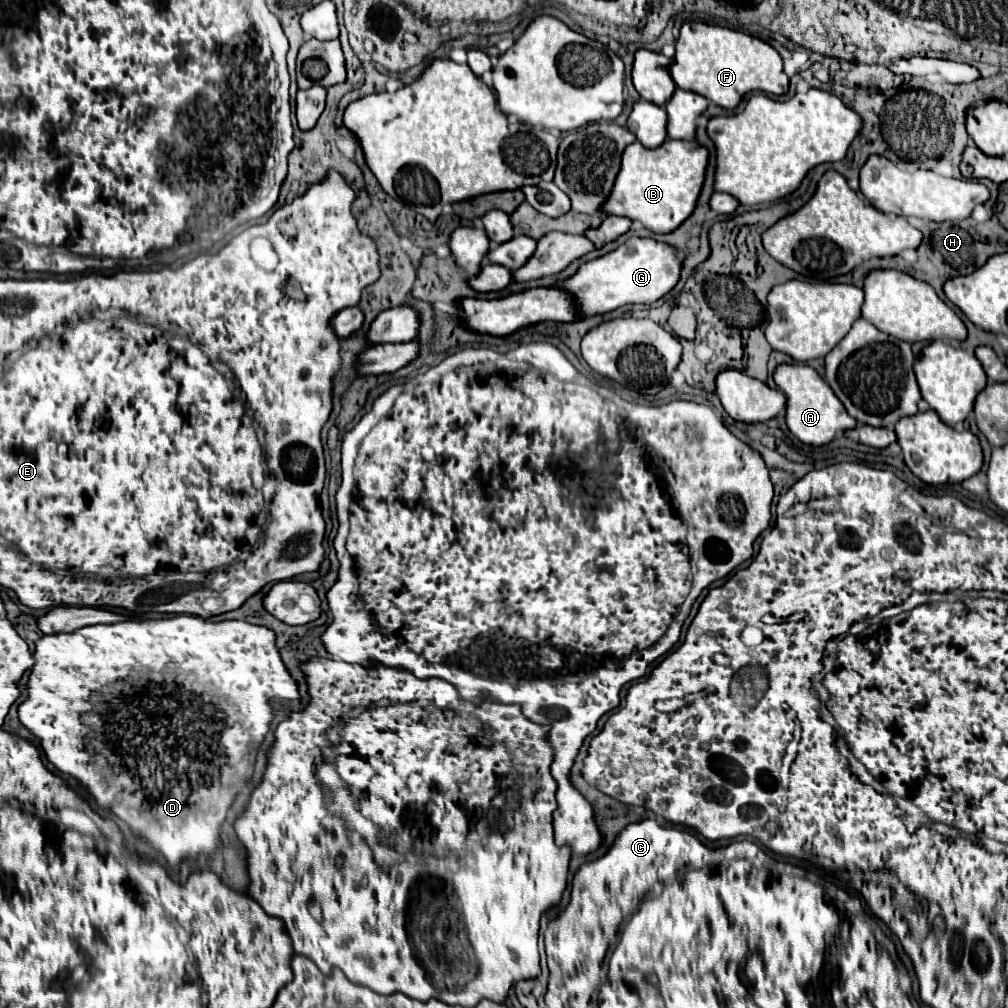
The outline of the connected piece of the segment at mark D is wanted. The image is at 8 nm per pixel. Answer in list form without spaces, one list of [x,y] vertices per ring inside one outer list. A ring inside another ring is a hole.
[[[178,614],[178,616],[170,616],[170,618],[162,618],[162,620],[144,620],[144,622],[134,622],[134,620],[126,620],[126,622],[116,622],[116,624],[96,624],[96,626],[86,626],[86,628],[80,628],[80,630],[76,630],[76,632],[72,632],[72,634],[54,634],[54,636],[44,636],[44,638],[40,638],[40,640],[38,640],[38,642],[36,642],[36,652],[34,652],[34,660],[36,660],[36,662],[34,662],[34,666],[32,666],[32,672],[30,672],[30,680],[28,680],[28,698],[26,698],[26,700],[24,700],[24,702],[22,702],[22,704],[20,704],[20,708],[18,708],[18,716],[20,716],[20,722],[22,722],[22,724],[24,724],[24,726],[26,726],[26,728],[28,728],[28,730],[30,730],[30,732],[32,732],[32,734],[34,734],[34,736],[38,736],[38,738],[40,738],[40,740],[42,740],[42,748],[44,748],[44,752],[46,752],[46,756],[48,756],[48,760],[50,760],[50,762],[52,762],[52,764],[54,764],[54,766],[56,766],[56,768],[58,768],[58,770],[60,770],[60,772],[64,772],[64,774],[70,774],[70,776],[74,776],[74,778],[78,778],[78,780],[80,780],[80,782],[82,782],[82,784],[84,784],[84,786],[86,786],[86,788],[90,788],[90,784],[108,784],[108,786],[110,786],[110,784],[120,784],[120,790],[124,790],[124,784],[126,784],[126,796],[124,796],[124,792],[122,792],[122,798],[120,798],[120,796],[118,796],[118,798],[114,798],[114,800],[110,800],[110,810],[112,810],[112,812],[114,812],[114,814],[118,814],[118,818],[120,818],[120,820],[124,820],[124,822],[126,822],[126,824],[130,824],[130,828],[132,828],[132,830],[134,830],[134,832],[136,832],[136,834],[142,834],[142,836],[144,836],[144,838],[146,838],[146,840],[148,840],[148,842],[150,842],[150,844],[152,844],[152,846],[154,846],[154,848],[156,848],[156,850],[158,850],[158,852],[162,852],[162,854],[164,854],[164,856],[166,856],[166,858],[168,858],[168,862],[170,862],[170,866],[172,866],[172,868],[178,868],[178,864],[180,864],[180,860],[182,860],[182,858],[184,858],[184,856],[196,856],[196,854],[200,854],[200,852],[202,852],[202,854],[212,854],[212,852],[214,852],[214,850],[216,850],[216,848],[220,848],[220,846],[222,846],[222,844],[220,844],[220,834],[218,834],[218,828],[220,828],[220,826],[218,826],[218,822],[222,822],[222,820],[224,820],[224,816],[226,816],[226,812],[228,812],[228,808],[230,808],[230,804],[232,804],[232,800],[234,800],[234,794],[236,794],[236,792],[240,792],[240,790],[242,790],[242,786],[244,786],[244,785],[245,785],[245,784],[246,784],[246,783],[247,783],[247,781],[248,781],[248,778],[250,778],[250,776],[252,776],[252,768],[254,768],[254,762],[255,762],[255,756],[256,756],[256,753],[257,753],[257,751],[258,751],[258,749],[259,749],[259,747],[260,747],[260,745],[261,745],[261,743],[262,743],[262,742],[263,742],[263,740],[264,740],[264,734],[266,734],[266,732],[268,732],[268,720],[272,720],[272,708],[270,708],[270,702],[274,702],[274,700],[298,700],[298,698],[300,698],[300,694],[298,694],[298,686],[296,686],[296,682],[294,682],[294,678],[292,678],[292,676],[290,676],[290,674],[288,674],[288,670],[286,670],[286,666],[284,666],[284,662],[282,662],[282,658],[280,658],[280,654],[278,654],[278,648],[276,648],[276,642],[274,642],[274,638],[276,638],[276,636],[274,636],[274,632],[272,632],[272,630],[270,630],[270,628],[266,628],[266,626],[256,626],[256,624],[248,624],[248,622],[242,622],[242,620],[222,620],[222,622],[212,622],[212,620],[204,620],[204,618],[198,618],[198,616],[186,616],[186,614]],[[108,686],[110,686],[110,690],[108,690],[108,696],[110,696],[110,702],[106,702],[106,706],[102,706],[102,692],[104,692],[104,688],[108,688]],[[84,714],[90,714],[90,718],[86,718],[86,724],[84,724],[84,722],[82,722],[82,716],[84,716]],[[110,756],[112,756],[112,758],[118,758],[118,764],[120,764],[120,766],[110,766],[110,764],[114,764],[114,762],[110,762],[110,760],[112,760],[112,758],[110,758]]]

